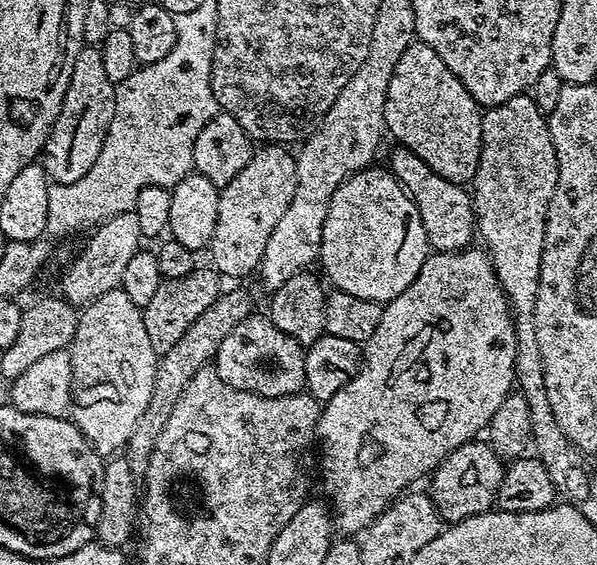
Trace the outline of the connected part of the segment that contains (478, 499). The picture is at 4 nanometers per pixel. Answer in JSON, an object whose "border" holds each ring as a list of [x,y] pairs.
{"border":[[[474,438],[469,443],[459,446],[431,474],[433,488],[431,495],[439,510],[442,521],[458,524],[461,520],[475,514],[483,514],[494,507],[499,484],[503,482],[506,465],[484,439]]]}

